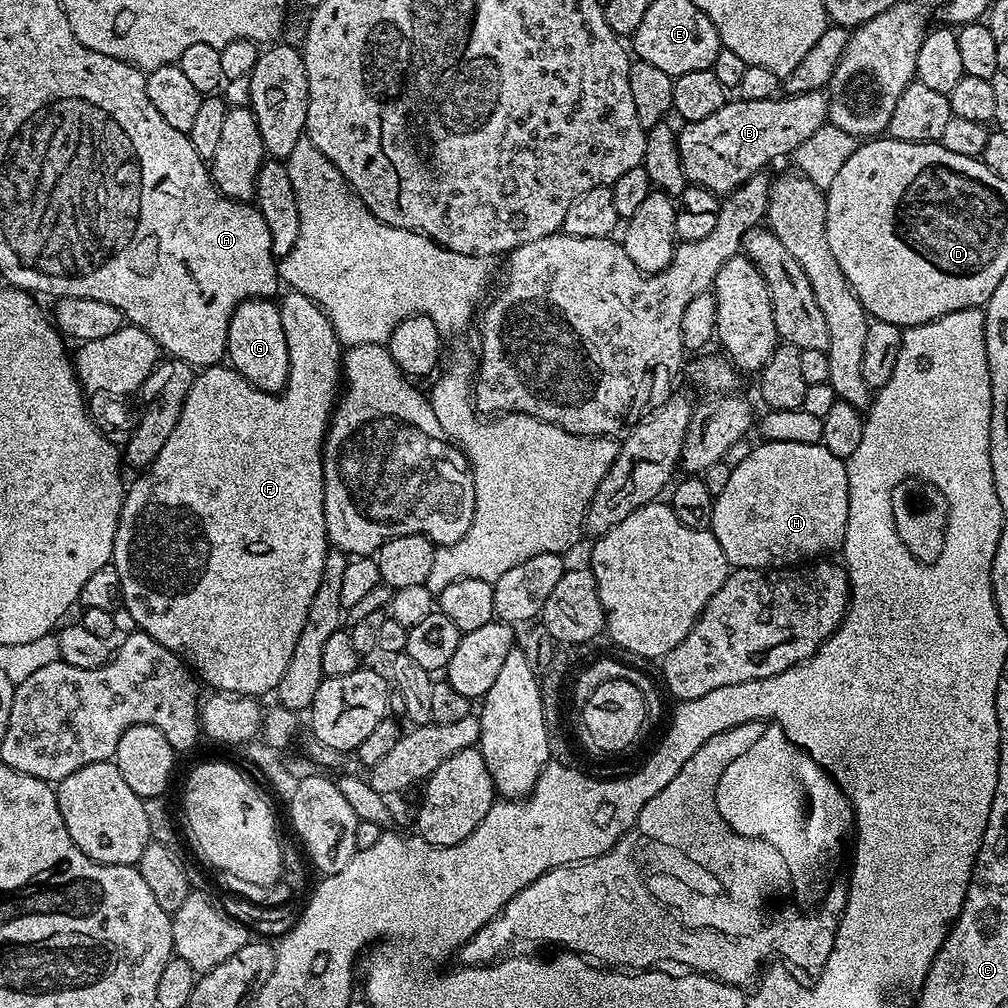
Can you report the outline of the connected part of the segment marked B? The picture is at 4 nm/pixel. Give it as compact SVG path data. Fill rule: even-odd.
M823 91L806 92L797 96L777 95L770 100L729 99L710 118L690 120L679 129L676 149L682 162L684 177L697 188L705 188L717 194L733 192L740 188L754 174L765 171L771 160L779 156L791 157L814 130L821 128L828 120L828 98Z

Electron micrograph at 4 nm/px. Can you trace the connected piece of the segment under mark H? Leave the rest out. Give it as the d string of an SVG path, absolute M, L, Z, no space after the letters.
M760 442L753 447L748 458L743 459L738 466L732 468L730 482L722 489L712 501L712 522L710 531L714 538L718 538L718 546L722 546L722 554L726 554L729 565L732 568L787 568L799 566L813 558L823 557L841 547L846 534L846 522L848 521L848 465L839 460L830 450L826 450L823 444L807 444L806 442Z

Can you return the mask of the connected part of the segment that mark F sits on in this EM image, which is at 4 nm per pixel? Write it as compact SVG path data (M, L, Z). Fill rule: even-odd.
M288 290L283 293L283 296L284 300L279 301L280 317L282 318L282 330L286 334L286 346L290 354L290 374L283 391L278 393L263 392L255 388L245 376L238 374L235 368L225 366L223 363L213 364L211 368L203 369L192 381L190 394L186 394L184 409L174 426L174 430L170 430L170 438L166 438L166 446L162 446L162 450L158 450L158 458L154 458L154 462L137 475L140 477L133 484L131 481L127 485L124 493L124 505L118 518L118 530L114 534L114 550L110 561L118 570L120 600L126 610L130 612L131 617L134 618L139 631L150 634L150 638L154 638L162 646L166 646L171 652L175 652L177 656L183 658L187 667L191 668L193 673L205 685L207 685L206 683L209 684L209 689L218 692L232 692L236 696L250 696L253 698L264 698L267 692L268 695L275 693L282 674L286 674L286 666L290 666L290 658L294 654L294 642L298 642L298 634L302 634L302 626L306 626L306 610L310 610L310 601L314 598L314 590L318 590L318 582L322 578L322 566L326 562L326 554L330 551L328 531L326 530L326 514L324 513L324 435L328 433L330 413L336 407L338 393L342 388L342 345L340 339L336 336L336 331L332 329L330 318L314 301L306 298L306 294Z

